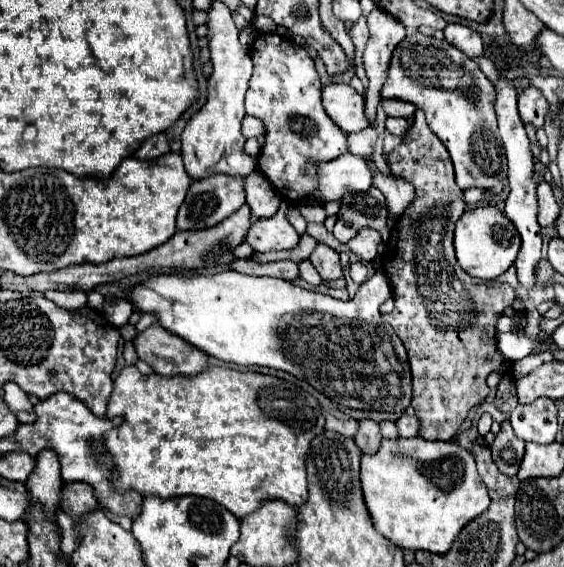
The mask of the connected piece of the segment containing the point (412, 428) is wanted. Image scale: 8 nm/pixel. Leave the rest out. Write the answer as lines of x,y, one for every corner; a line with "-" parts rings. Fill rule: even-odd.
404,414
404,416
400,416
400,420
396,422
396,426
398,426
402,438
414,438
420,432
420,420
416,416

